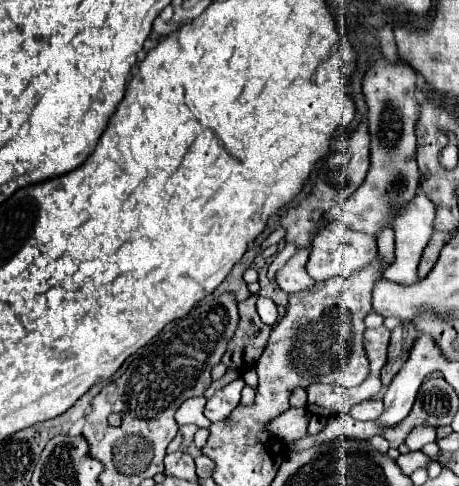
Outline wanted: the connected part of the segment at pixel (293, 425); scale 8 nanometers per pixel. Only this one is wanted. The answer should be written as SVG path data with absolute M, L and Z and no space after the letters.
M291 407L283 416L279 416L273 424L271 430L283 440L283 442L295 442L301 436L305 436L311 414L306 408Z

